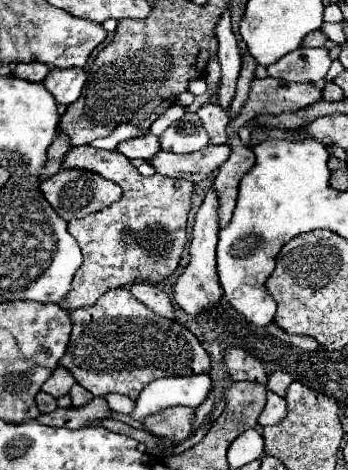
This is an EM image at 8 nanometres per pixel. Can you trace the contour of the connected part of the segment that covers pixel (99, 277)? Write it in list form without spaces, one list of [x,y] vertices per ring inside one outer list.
[[[91,145],[71,147],[67,159],[63,161],[63,167],[89,169],[123,187],[123,195],[117,203],[113,203],[105,211],[93,213],[83,219],[73,219],[69,223],[71,235],[81,247],[83,265],[73,277],[73,289],[71,295],[63,299],[63,309],[91,307],[109,289],[125,287],[135,279],[157,283],[175,273],[179,257],[187,243],[185,225],[187,213],[191,209],[191,195],[195,191],[195,185],[191,181],[171,179],[163,175],[143,177],[131,165],[131,161],[123,157],[123,153],[103,151]]]

